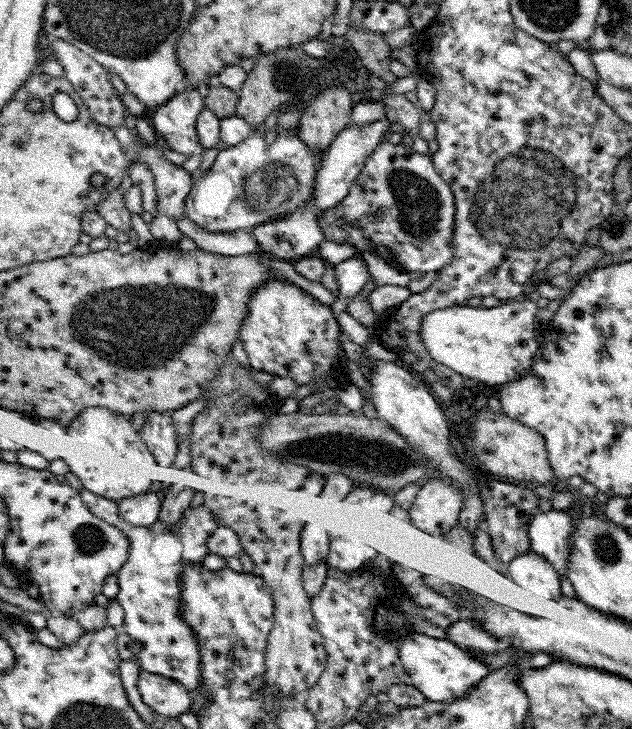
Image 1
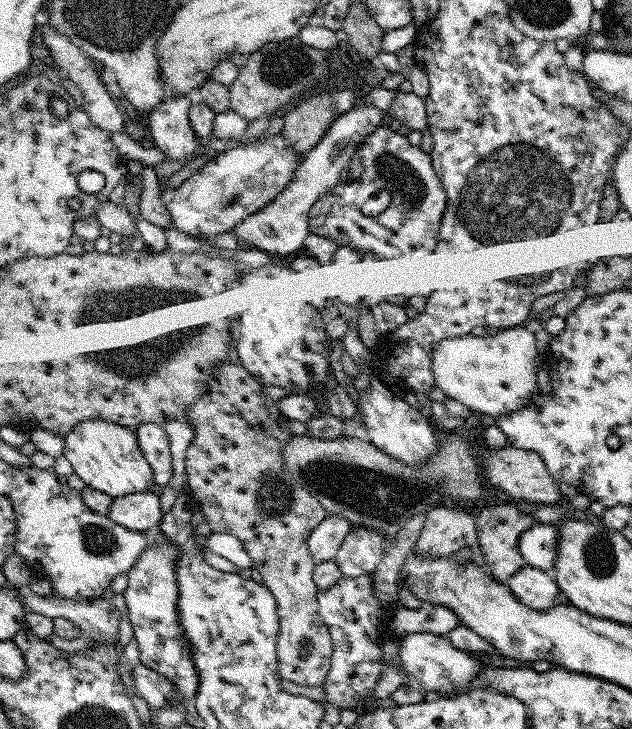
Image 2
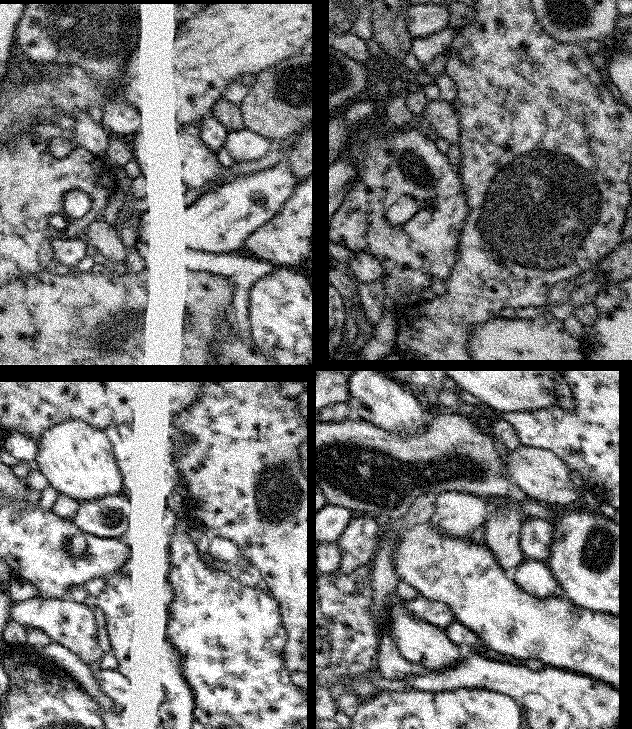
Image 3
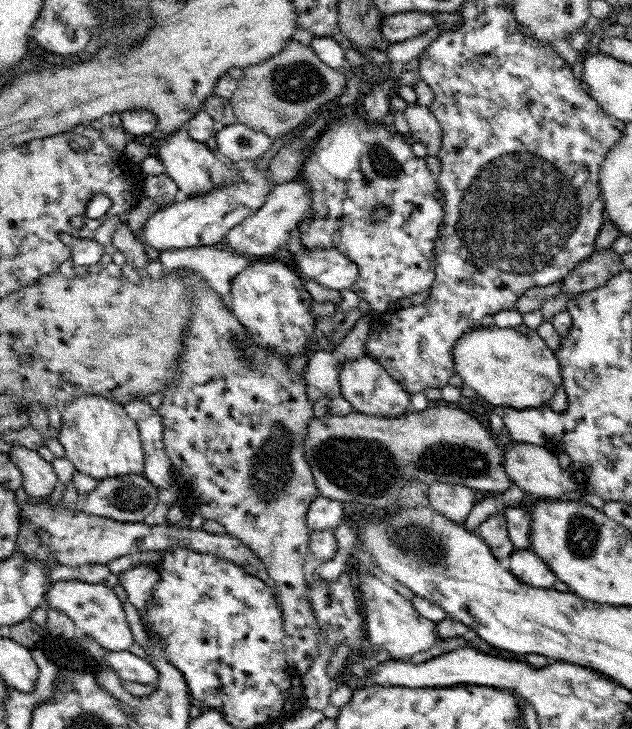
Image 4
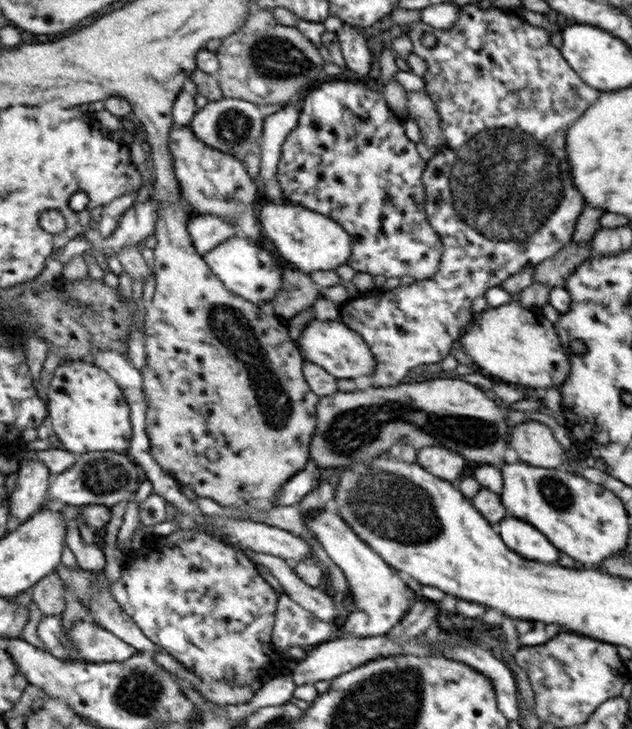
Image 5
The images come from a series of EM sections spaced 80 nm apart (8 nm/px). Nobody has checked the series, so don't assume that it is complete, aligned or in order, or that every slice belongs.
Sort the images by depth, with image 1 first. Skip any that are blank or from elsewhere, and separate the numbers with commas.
1, 2, 3, 4, 5

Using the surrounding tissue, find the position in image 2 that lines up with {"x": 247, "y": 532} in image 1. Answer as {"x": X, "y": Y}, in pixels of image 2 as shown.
{"x": 252, "y": 538}

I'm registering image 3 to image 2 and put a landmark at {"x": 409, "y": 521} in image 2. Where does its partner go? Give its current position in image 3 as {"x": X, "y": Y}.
{"x": 413, "y": 506}

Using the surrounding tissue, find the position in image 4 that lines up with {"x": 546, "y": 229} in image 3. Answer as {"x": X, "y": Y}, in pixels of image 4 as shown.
{"x": 523, "y": 233}

